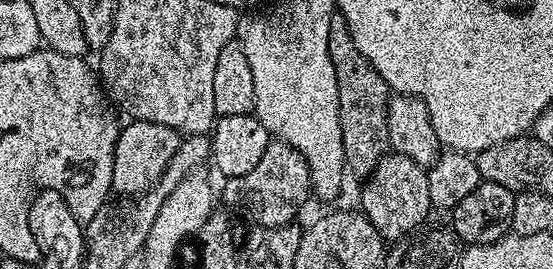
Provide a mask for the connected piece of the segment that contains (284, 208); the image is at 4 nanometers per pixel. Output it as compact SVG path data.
M270 140L267 152L263 152L263 160L259 160L252 172L247 172L247 176L228 179L224 185L224 205L254 227L275 228L296 223L297 213L304 208L305 201L311 198L309 169L303 156L295 152L291 144L280 140Z

